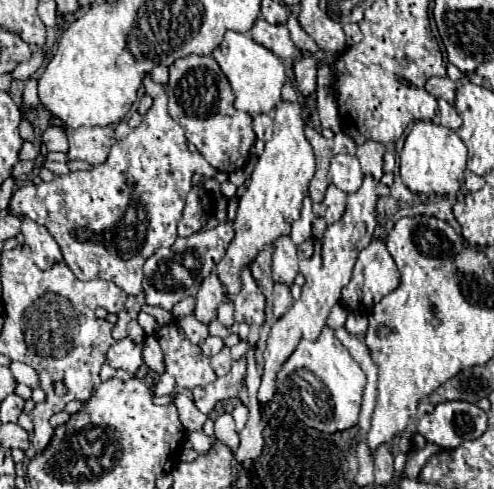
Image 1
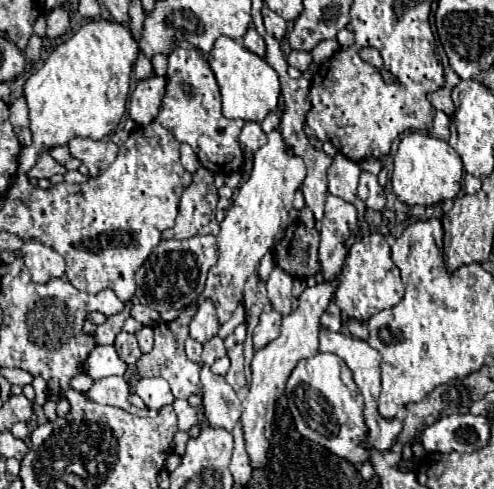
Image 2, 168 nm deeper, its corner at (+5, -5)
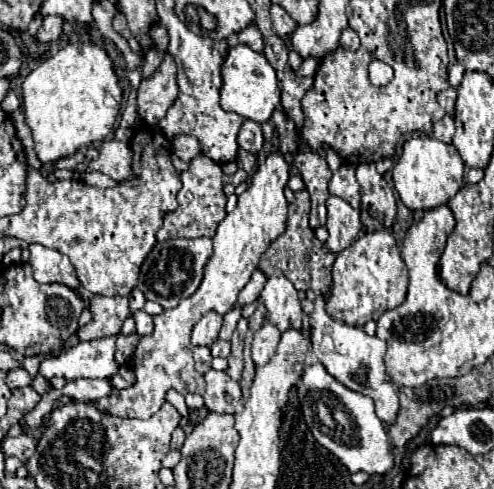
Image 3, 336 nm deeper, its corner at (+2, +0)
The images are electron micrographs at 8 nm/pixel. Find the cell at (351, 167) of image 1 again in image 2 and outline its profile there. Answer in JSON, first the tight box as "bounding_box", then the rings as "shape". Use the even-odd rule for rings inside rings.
{"bounding_box":[327,153,359,203],"shape":[[[341,153],[333,159],[333,165],[327,171],[329,193],[341,197],[347,203],[353,203],[357,197],[357,181],[359,181],[359,165],[351,159],[345,159]]]}

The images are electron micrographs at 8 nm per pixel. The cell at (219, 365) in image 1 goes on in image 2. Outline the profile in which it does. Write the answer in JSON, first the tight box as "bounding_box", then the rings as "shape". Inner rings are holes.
{"bounding_box":[201,365,241,431],"shape":[[[209,365],[201,369],[201,385],[203,385],[203,409],[211,427],[223,427],[227,431],[241,417],[241,401],[231,385],[221,375],[211,373]]]}

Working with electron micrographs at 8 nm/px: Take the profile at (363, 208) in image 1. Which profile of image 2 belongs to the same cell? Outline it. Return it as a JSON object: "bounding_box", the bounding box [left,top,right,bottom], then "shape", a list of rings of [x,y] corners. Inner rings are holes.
{"bounding_box":[241,279,337,469],"shape":[[[337,279],[333,283],[321,283],[317,287],[307,287],[303,295],[299,297],[299,307],[283,317],[281,323],[281,335],[269,343],[269,347],[263,347],[255,353],[251,369],[253,369],[253,381],[249,385],[249,393],[243,401],[243,413],[241,413],[241,425],[243,425],[243,437],[245,437],[245,451],[249,455],[249,463],[255,469],[265,467],[267,463],[267,449],[271,443],[271,425],[275,415],[275,401],[285,391],[285,383],[291,375],[291,371],[297,367],[301,359],[313,357],[319,347],[319,327],[321,327],[321,315],[327,309],[329,301],[333,299],[333,293],[337,289]]]}

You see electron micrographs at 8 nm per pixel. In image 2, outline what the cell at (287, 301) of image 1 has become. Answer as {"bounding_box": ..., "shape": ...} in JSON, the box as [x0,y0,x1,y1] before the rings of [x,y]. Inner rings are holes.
{"bounding_box":[253,305,281,349],"shape":[[[265,305],[261,317],[259,317],[259,325],[255,327],[253,333],[253,347],[263,349],[267,343],[271,343],[273,339],[279,337],[279,327],[281,327],[281,315],[277,315],[277,311],[273,311],[271,305]]]}

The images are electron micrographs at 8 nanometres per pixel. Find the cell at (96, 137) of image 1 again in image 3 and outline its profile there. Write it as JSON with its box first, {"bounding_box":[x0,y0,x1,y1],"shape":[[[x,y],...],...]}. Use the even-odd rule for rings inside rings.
{"bounding_box":[88,140,132,182],"shape":[[[104,140],[96,146],[96,150],[98,150],[98,158],[88,164],[90,170],[98,170],[118,182],[132,176],[130,144],[118,140]]]}

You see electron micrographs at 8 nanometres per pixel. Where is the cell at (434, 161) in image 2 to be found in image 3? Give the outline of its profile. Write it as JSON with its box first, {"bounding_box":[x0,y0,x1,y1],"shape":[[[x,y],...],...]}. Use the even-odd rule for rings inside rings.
{"bounding_box":[392,134,464,210],"shape":[[[420,134],[404,142],[402,154],[392,170],[392,178],[394,178],[394,188],[400,200],[410,210],[430,210],[430,208],[446,204],[462,188],[464,162],[452,144]]]}

